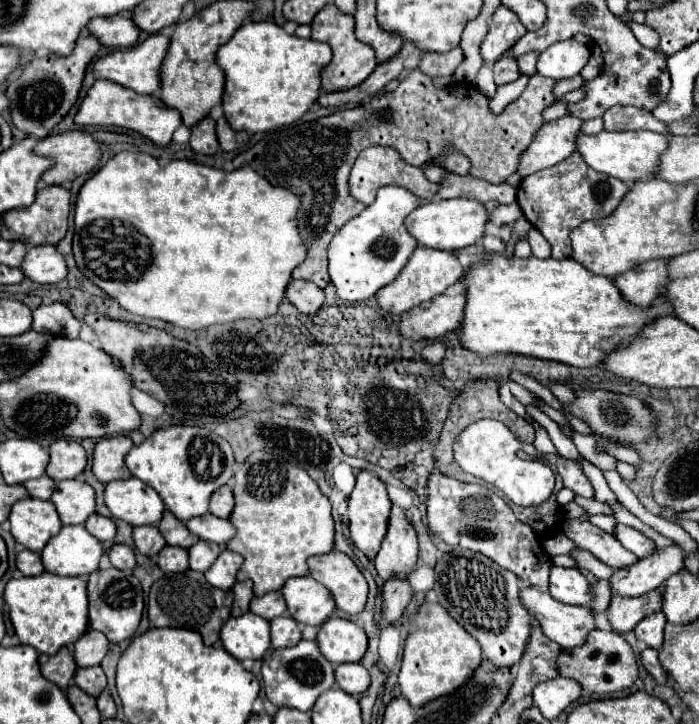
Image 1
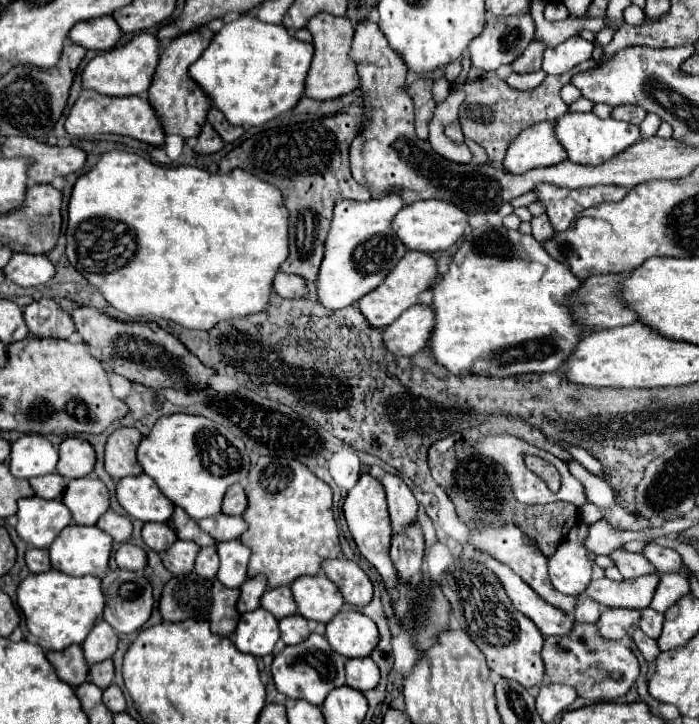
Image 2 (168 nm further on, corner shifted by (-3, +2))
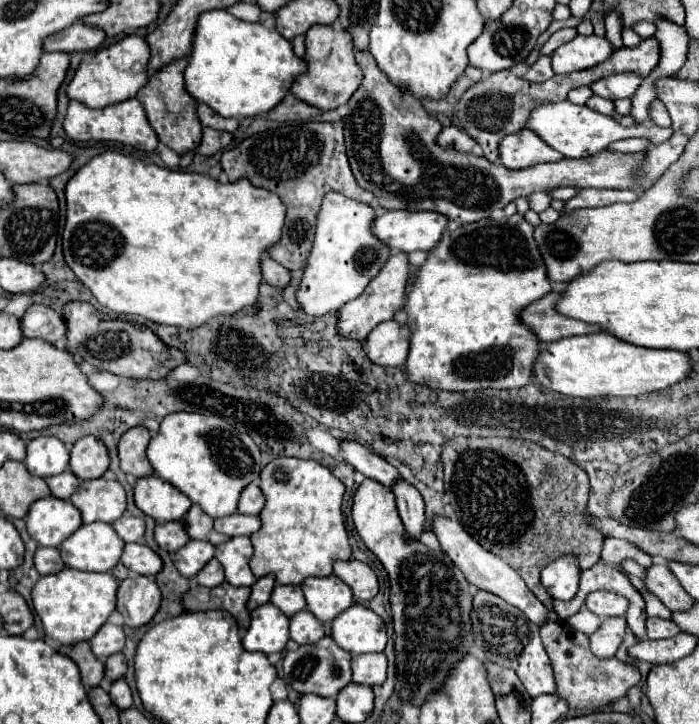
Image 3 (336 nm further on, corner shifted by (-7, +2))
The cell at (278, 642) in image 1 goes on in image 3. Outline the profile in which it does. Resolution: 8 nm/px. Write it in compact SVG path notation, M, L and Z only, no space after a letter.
M307 609L295 613L291 617L291 639L299 645L317 643L325 635L323 623Z

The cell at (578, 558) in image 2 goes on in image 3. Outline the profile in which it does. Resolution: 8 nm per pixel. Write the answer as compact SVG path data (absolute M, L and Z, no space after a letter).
M563 555L541 571L541 585L553 599L571 601L579 589L579 575L577 559Z

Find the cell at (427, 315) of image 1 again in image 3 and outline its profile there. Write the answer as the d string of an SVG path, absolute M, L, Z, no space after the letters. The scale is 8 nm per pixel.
M395 321L379 323L367 335L367 339L363 343L363 353L375 365L381 365L381 367L401 367L403 359L407 357L407 331L403 331L403 323L395 323Z

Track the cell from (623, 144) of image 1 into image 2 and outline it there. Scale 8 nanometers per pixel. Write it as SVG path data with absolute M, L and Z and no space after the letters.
M565 113L555 121L555 135L559 143L565 147L569 161L579 165L599 165L615 155L623 153L627 147L641 141L641 131L637 125L617 121L613 117L599 119L593 113Z

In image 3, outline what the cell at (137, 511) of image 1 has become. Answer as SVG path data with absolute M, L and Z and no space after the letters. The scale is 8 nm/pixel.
M151 475L141 477L135 483L135 505L157 523L179 521L191 507L187 495L175 489L165 479Z

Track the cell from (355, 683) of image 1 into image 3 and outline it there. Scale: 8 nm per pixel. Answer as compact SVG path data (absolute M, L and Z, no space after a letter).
M363 653L353 657L353 681L369 687L381 685L387 673L387 657L383 653Z

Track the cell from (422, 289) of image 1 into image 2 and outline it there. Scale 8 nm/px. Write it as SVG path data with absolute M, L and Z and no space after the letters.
M407 251L407 255L397 263L395 271L391 271L391 275L387 275L387 279L375 291L367 293L365 299L359 301L359 307L361 307L363 315L367 317L367 321L373 327L387 327L407 307L417 305L419 303L419 295L423 291L429 291L439 277L441 277L441 273L437 269L437 261L433 259L433 255L423 253L423 251Z

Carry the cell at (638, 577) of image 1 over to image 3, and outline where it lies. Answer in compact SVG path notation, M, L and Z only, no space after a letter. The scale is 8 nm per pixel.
M609 591L589 593L585 605L587 605L589 611L599 615L601 619L623 617L625 611L627 611L627 599L623 599L623 595L615 595L615 593L609 593Z

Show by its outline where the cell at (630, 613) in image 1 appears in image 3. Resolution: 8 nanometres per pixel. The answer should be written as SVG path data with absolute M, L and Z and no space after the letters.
M623 617L603 619L601 627L589 637L591 639L591 651L593 651L593 655L599 657L599 659L613 657L615 651L617 651L617 647L623 641L625 629L627 629L627 623L625 623Z

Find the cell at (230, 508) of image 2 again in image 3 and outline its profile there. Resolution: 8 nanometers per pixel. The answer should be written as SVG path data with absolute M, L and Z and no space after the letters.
M249 483L241 497L239 497L239 513L245 513L245 515L259 515L261 509L265 505L265 497L263 493L259 491L259 485L257 483Z

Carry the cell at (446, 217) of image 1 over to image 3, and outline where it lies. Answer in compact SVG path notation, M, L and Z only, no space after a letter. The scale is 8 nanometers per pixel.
M385 211L383 215L373 219L371 231L391 251L411 253L411 251L431 251L431 247L435 247L435 243L439 243L445 225L447 225L447 219L443 219L443 215L433 215L433 211L421 211L421 213Z

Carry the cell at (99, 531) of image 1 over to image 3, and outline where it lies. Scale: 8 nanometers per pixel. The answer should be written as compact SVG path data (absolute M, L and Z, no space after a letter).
M125 513L121 519L117 519L113 523L113 529L117 531L117 535L125 541L125 543L139 543L143 541L143 533L145 533L145 521L139 517L133 517L129 513Z

